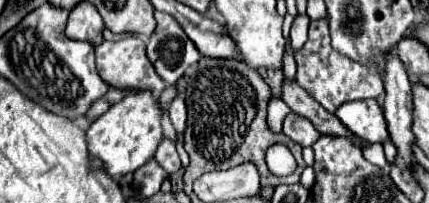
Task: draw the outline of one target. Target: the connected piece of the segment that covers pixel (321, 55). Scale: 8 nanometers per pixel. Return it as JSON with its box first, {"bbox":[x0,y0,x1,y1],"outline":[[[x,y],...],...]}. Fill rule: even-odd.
{"bbox":[293,18,383,112],"outline":[[[319,18],[309,24],[309,40],[303,48],[293,50],[297,62],[297,84],[327,112],[335,112],[341,104],[361,98],[379,98],[383,94],[383,76],[375,64],[355,62],[329,46],[329,20]]]}

